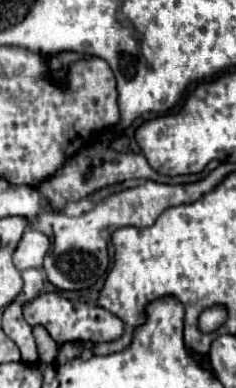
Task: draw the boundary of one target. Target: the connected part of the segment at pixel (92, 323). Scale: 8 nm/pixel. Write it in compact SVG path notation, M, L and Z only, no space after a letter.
M58 292L40 294L32 302L28 302L24 306L24 318L30 326L44 326L58 346L66 342L78 342L78 340L114 342L124 332L124 322L112 312L106 312L106 308L96 304L86 304L86 302L70 302Z

